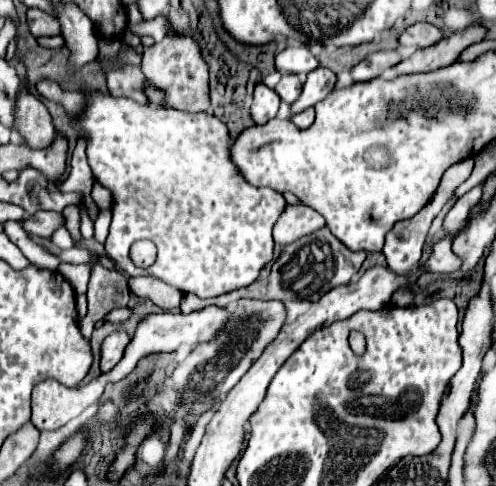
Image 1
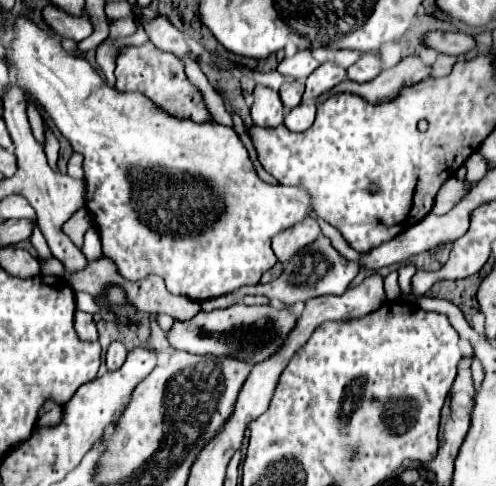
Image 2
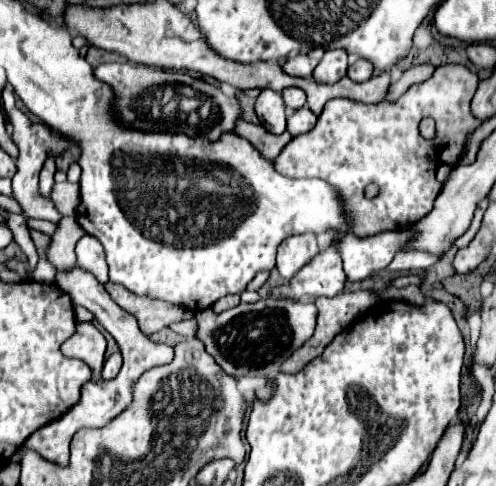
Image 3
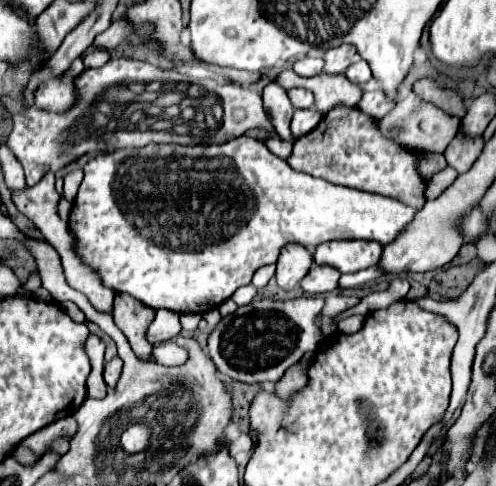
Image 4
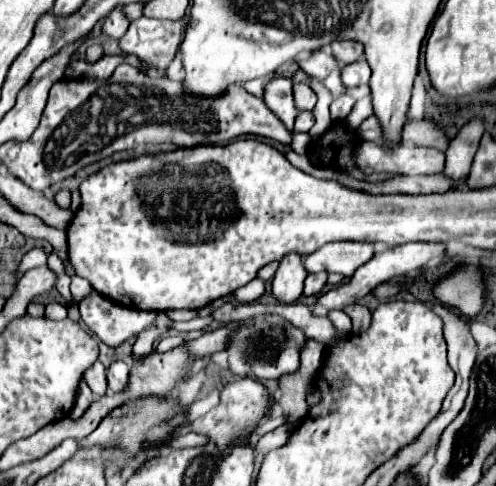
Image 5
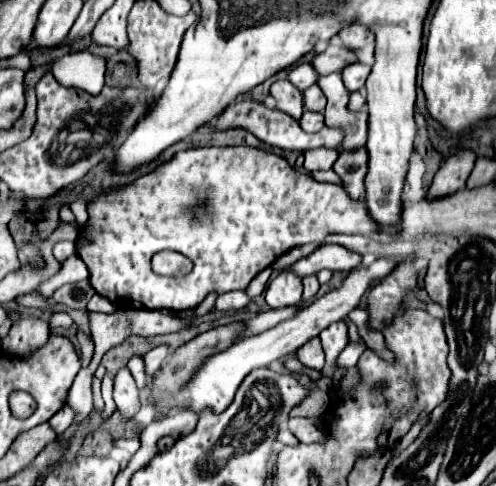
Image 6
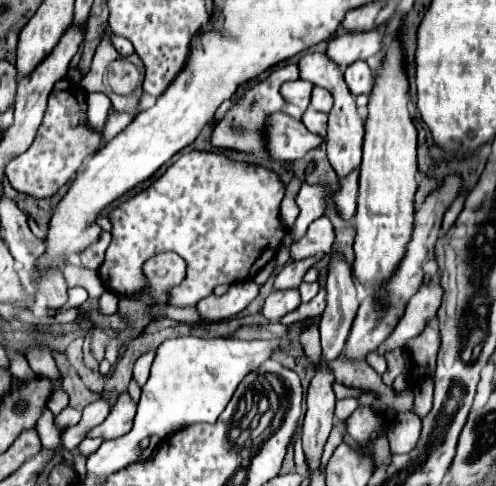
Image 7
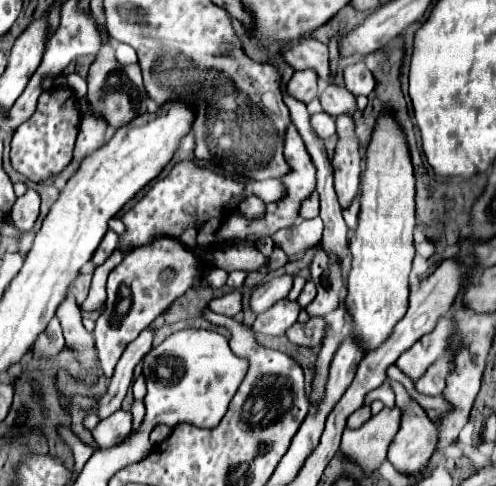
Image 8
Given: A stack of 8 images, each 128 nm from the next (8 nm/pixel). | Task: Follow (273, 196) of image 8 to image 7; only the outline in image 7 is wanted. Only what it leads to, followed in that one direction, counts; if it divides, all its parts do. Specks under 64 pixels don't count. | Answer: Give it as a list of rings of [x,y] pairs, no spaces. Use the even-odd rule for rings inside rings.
[[[352,170],[344,178],[340,178],[340,192],[334,196],[334,206],[344,220],[350,220],[356,214],[356,198],[358,198],[358,170]],[[302,184],[298,196],[296,196],[296,204],[300,206],[300,216],[296,220],[296,224],[292,226],[292,236],[294,240],[300,240],[310,222],[320,218],[326,210],[326,202],[324,202],[324,194],[326,194],[326,188],[324,186],[310,186],[310,184]]]

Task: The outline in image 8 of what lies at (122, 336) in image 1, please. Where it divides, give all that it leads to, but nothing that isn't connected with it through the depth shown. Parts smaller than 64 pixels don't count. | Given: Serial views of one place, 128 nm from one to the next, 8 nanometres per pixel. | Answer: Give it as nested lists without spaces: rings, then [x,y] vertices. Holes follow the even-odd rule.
[[[118,410],[112,416],[100,420],[90,432],[98,444],[98,448],[110,448],[128,436],[132,430],[132,414],[126,410]]]

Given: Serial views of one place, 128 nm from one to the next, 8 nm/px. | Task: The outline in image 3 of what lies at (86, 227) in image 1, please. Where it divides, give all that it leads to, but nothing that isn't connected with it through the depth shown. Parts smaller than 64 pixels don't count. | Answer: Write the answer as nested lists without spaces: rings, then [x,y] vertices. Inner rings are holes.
[[[84,234],[78,240],[78,244],[76,244],[76,256],[78,256],[80,268],[92,272],[100,280],[100,284],[106,284],[106,280],[108,280],[106,256],[104,256],[102,244],[94,236]]]

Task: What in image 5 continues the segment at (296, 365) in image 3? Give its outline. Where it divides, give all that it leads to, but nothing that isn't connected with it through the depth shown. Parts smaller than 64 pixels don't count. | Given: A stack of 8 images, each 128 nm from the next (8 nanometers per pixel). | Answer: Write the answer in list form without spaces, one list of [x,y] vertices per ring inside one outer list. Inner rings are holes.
[[[350,304],[344,308],[344,312],[352,318],[352,326],[354,326],[354,332],[360,334],[360,332],[366,332],[368,326],[370,326],[370,310],[362,304]]]

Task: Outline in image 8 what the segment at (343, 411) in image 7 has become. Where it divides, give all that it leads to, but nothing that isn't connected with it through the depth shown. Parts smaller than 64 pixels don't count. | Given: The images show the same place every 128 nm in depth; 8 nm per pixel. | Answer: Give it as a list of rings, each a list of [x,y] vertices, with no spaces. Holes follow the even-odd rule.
[[[382,384],[380,388],[368,392],[365,396],[364,405],[370,406],[374,400],[382,400],[384,406],[392,408],[394,406],[394,392],[392,392],[392,388],[388,384]]]

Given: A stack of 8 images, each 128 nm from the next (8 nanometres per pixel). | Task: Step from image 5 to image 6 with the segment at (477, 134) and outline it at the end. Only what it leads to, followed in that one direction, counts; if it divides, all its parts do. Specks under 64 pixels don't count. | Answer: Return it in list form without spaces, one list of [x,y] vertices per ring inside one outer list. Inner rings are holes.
[[[458,150],[456,154],[448,156],[446,162],[436,172],[428,196],[440,198],[466,188],[466,180],[474,168],[474,162],[476,162],[476,154],[472,150]]]

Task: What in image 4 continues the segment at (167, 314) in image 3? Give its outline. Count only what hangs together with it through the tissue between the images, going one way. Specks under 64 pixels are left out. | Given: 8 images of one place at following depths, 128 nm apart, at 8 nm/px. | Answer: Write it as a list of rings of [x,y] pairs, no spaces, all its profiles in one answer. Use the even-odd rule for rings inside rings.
[[[116,294],[114,298],[112,316],[138,358],[148,358],[152,352],[153,345],[146,340],[146,330],[155,314],[154,308],[146,308],[146,304],[136,302],[128,294]]]

